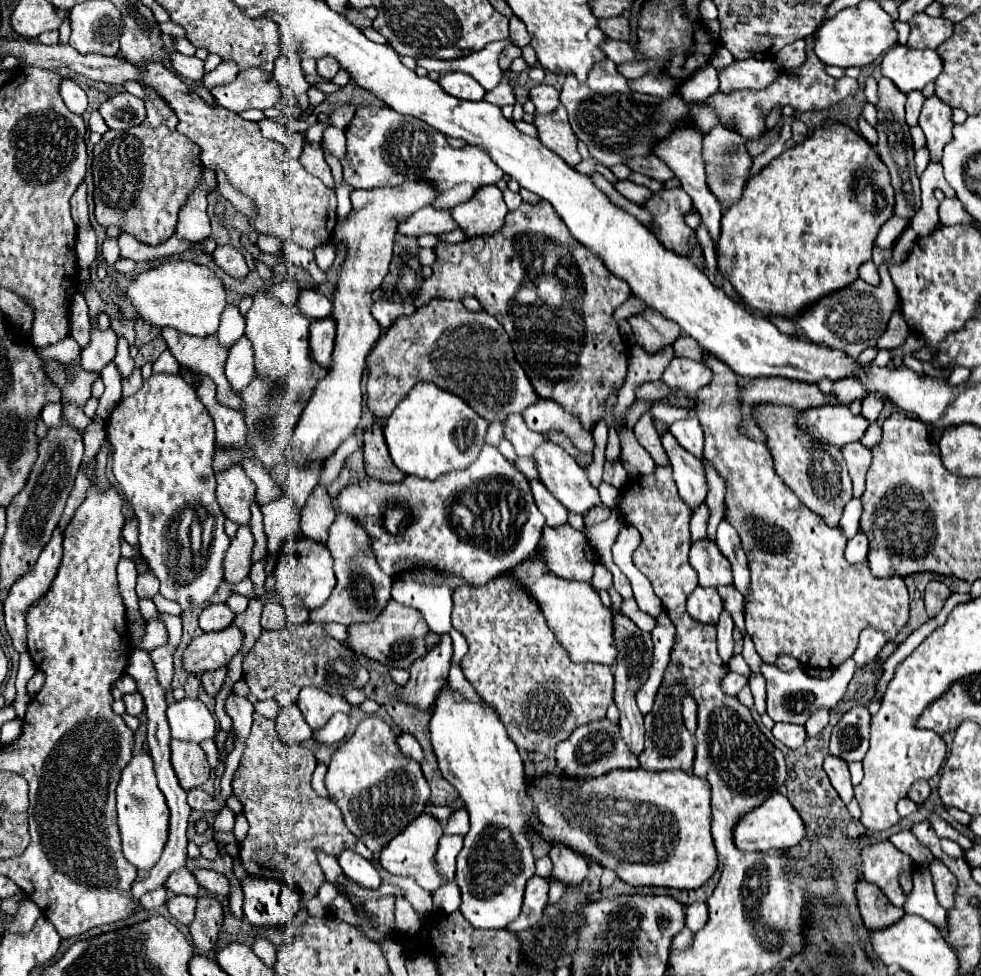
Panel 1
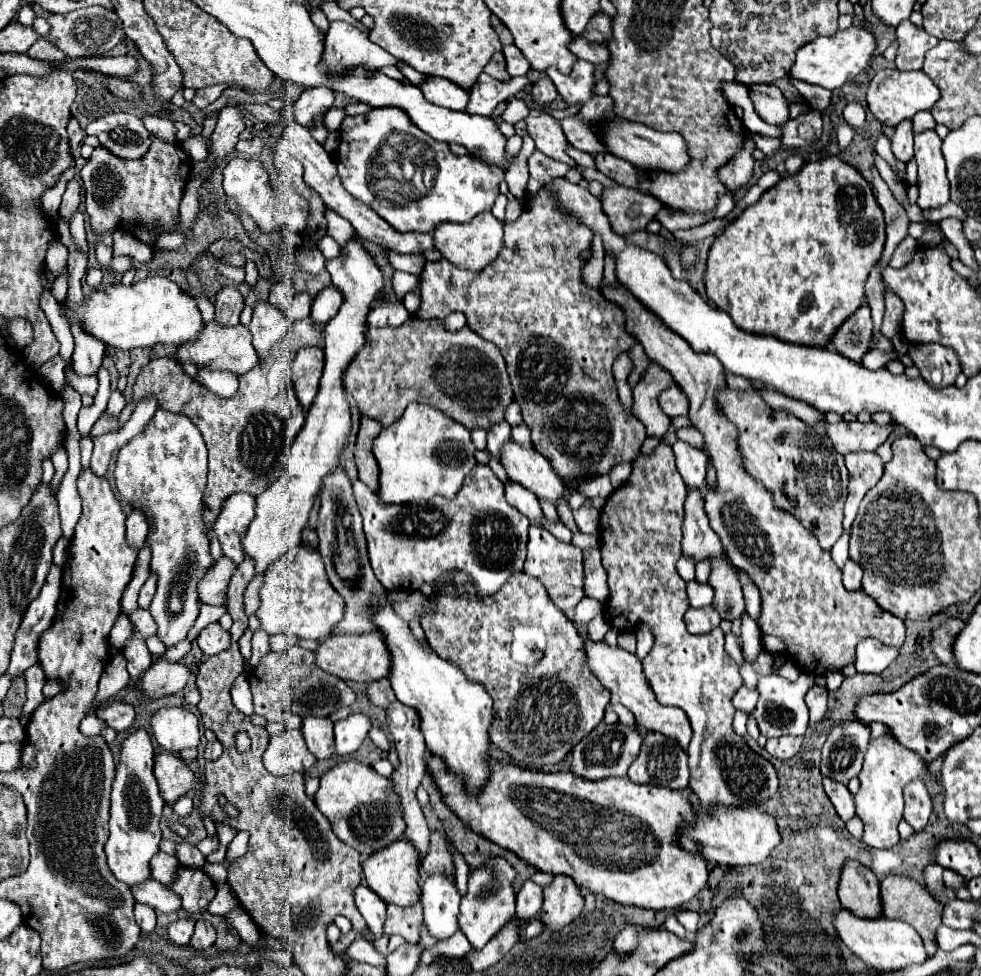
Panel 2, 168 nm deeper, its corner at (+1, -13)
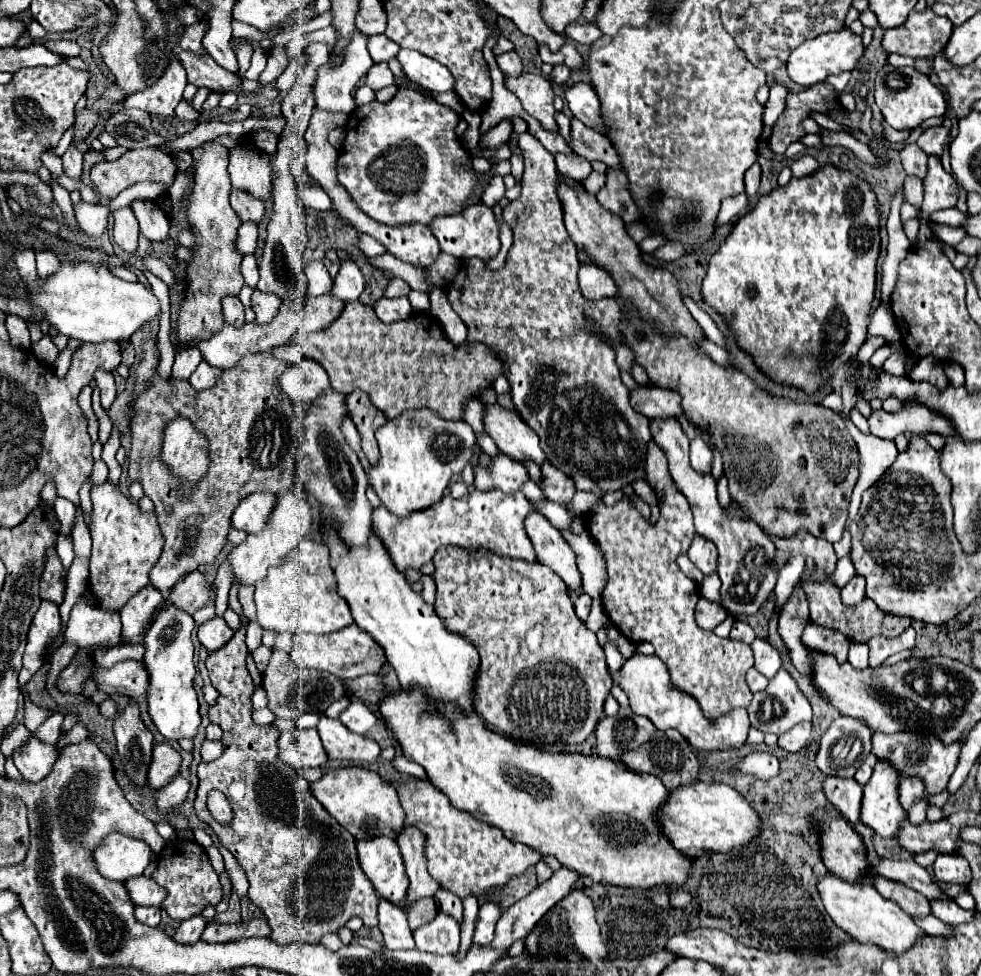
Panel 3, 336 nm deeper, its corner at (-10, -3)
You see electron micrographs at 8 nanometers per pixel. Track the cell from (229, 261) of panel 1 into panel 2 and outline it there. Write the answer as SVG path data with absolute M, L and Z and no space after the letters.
M233 284L223 286L223 288L217 290L215 314L217 314L217 322L221 326L237 326L243 306L245 306L243 296Z

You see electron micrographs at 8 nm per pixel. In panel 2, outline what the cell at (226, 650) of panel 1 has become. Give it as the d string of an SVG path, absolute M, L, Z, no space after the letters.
M155 660L153 662L153 670L149 670L149 674L145 674L145 682L141 682L141 686L137 686L143 694L147 694L149 698L161 698L167 694L179 694L185 686L191 674L197 672L197 664L187 666L181 662L167 662L167 660Z

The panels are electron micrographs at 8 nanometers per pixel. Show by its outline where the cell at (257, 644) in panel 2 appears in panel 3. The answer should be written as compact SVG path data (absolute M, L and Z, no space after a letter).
M260 646L256 652L252 652L252 658L254 658L256 668L258 668L260 672L264 672L264 670L266 670L268 660L270 660L270 654L272 654L272 650L270 650L270 648L266 648L266 646Z

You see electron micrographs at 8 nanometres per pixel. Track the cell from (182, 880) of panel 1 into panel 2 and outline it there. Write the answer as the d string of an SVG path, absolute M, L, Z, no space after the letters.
M145 880L143 884L137 884L131 888L137 902L153 906L161 912L177 912L181 908L181 898L173 894L173 890L157 880Z

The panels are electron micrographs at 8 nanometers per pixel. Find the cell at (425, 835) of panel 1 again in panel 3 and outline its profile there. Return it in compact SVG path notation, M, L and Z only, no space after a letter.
M378 836L370 840L358 840L358 862L370 880L376 894L392 904L404 900L404 892L408 888L408 878L404 872L404 862L400 856L400 848L394 838Z

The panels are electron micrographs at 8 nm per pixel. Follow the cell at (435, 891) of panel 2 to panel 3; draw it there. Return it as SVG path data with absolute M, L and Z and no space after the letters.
M440 912L432 922L414 930L414 940L424 952L438 956L456 954L460 946L460 926L454 918Z

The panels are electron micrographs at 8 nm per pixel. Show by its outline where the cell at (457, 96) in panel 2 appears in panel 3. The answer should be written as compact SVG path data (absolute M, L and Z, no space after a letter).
M400 50L396 54L396 60L400 62L404 74L420 84L422 88L430 92L452 92L454 80L448 68L444 68L440 62L416 52L416 50Z

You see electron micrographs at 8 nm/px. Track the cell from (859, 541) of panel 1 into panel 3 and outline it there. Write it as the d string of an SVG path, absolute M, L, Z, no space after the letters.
M854 576L840 592L844 606L856 606L860 600L864 600L864 578Z

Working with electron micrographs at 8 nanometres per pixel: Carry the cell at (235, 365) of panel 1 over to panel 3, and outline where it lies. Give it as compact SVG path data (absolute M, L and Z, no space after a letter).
M202 360L188 380L190 380L192 388L206 390L206 388L212 388L212 384L216 384L216 376L220 376L220 368L214 368Z

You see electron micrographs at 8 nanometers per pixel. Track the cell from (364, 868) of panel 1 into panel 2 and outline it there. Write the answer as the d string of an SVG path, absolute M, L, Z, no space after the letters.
M359 884L355 888L355 904L361 912L361 916L365 918L367 926L371 928L371 932L379 938L383 934L383 922L385 922L385 902L381 902L381 898L367 886L367 884Z

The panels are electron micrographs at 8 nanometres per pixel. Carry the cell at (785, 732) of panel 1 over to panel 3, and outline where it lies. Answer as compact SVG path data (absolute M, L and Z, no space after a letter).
M800 722L792 730L778 736L778 746L786 752L800 752L810 740L810 732L812 732L812 724Z

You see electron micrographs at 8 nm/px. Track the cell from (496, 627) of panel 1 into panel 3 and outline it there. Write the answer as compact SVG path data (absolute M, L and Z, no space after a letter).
M444 546L436 552L436 556L432 558L436 570L434 570L434 584L436 584L436 614L446 622L448 630L454 634L462 634L466 640L472 640L472 644L476 646L476 650L480 652L480 668L476 672L476 686L474 686L474 710L486 720L488 726L492 726L494 730L502 732L502 734L528 734L532 746L538 748L548 748L552 744L582 744L596 728L600 714L602 714L602 706L604 700L612 688L612 678L608 674L606 668L606 660L604 660L604 652L598 646L596 634L592 634L586 624L582 620L578 620L576 612L574 612L574 604L570 600L568 588L562 582L562 578L558 574L554 574L548 566L536 562L536 564L524 564L524 560L512 560L512 558L502 558L496 556L494 552L486 550L486 548L452 548L452 546Z

